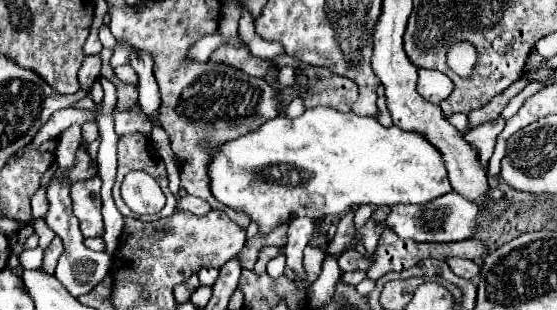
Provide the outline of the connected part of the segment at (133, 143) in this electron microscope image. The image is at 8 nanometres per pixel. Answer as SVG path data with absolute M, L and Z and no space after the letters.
M121 136L119 144L117 144L117 152L119 152L119 166L117 166L117 184L113 188L113 198L115 198L115 204L117 204L119 212L123 216L135 216L129 210L129 206L123 202L120 194L121 183L125 174L129 174L131 170L149 170L149 172L155 174L164 195L167 196L167 204L159 214L155 214L155 216L139 216L139 220L151 222L151 220L167 218L169 214L173 214L175 206L177 206L177 200L175 200L175 196L171 194L169 189L163 158L153 148L151 140L145 138L145 136Z

